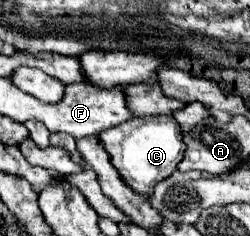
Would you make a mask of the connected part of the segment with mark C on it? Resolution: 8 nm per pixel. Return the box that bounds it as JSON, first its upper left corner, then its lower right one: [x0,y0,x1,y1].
[101,116,185,196]

